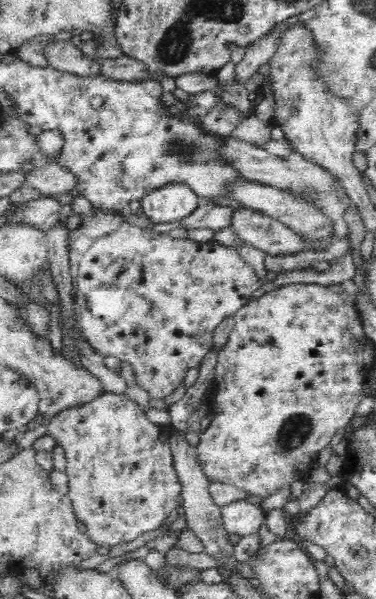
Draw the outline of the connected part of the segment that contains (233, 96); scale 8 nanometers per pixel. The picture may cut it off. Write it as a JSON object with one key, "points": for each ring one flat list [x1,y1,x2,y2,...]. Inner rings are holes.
{"points":[[229,61,223,66,215,72,221,99,249,115,251,111,254,111,254,105,247,98,250,91,238,81,236,65,233,62]]}

